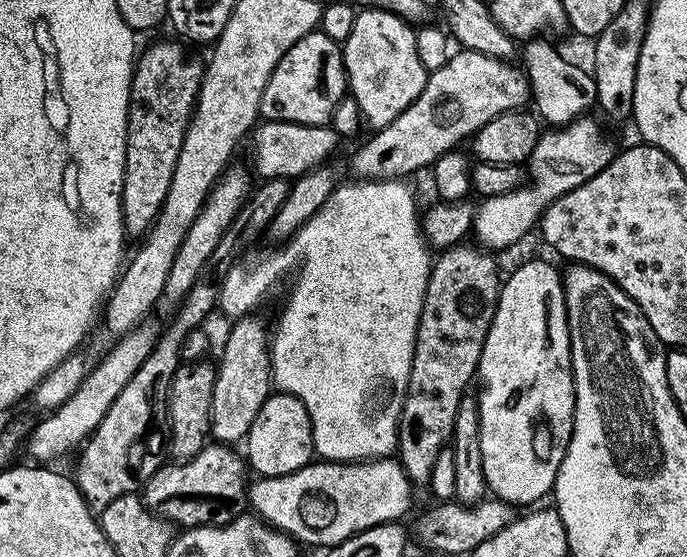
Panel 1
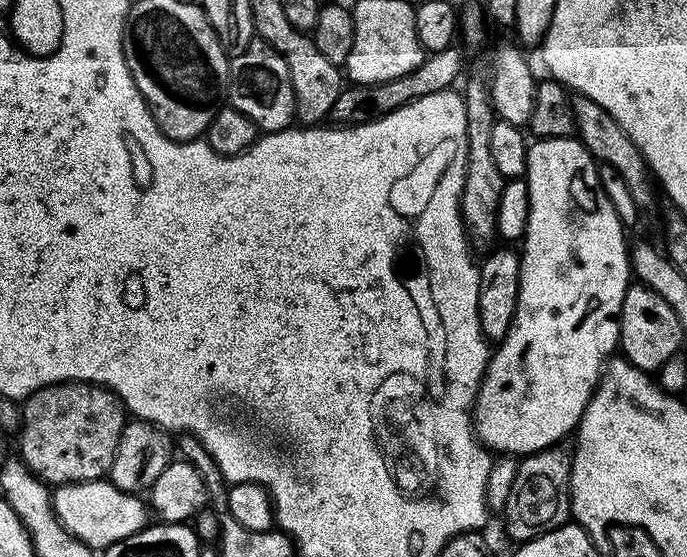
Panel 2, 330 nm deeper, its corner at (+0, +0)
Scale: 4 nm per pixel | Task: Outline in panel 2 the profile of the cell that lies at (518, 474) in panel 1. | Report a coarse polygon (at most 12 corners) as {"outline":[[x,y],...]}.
{"outline":[[576,138],[528,149],[514,322],[474,405],[517,458],[575,433],[630,244]]}

